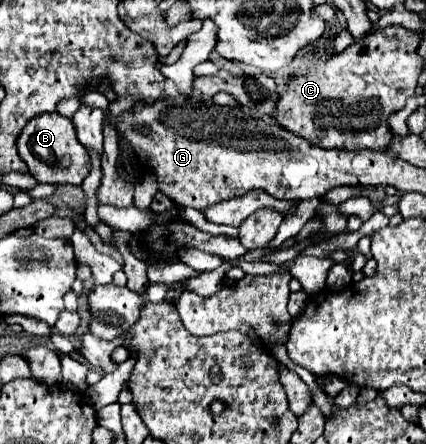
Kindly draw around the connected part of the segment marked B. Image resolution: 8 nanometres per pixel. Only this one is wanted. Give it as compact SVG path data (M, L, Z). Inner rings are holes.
M43 113L25 125L21 137L17 139L19 157L25 161L29 173L37 179L37 183L59 183L59 185L81 185L83 179L91 171L91 161L85 147L77 141L73 121L59 113ZM69 155L71 163L63 169L61 157Z

